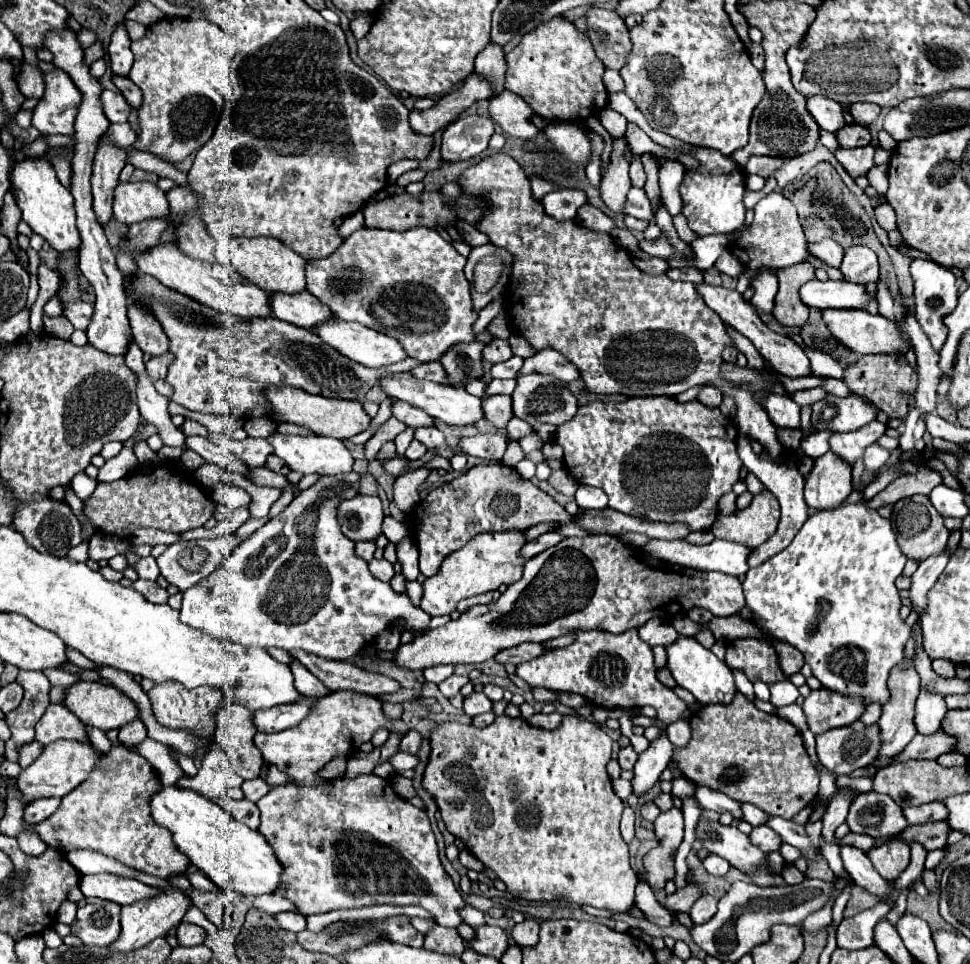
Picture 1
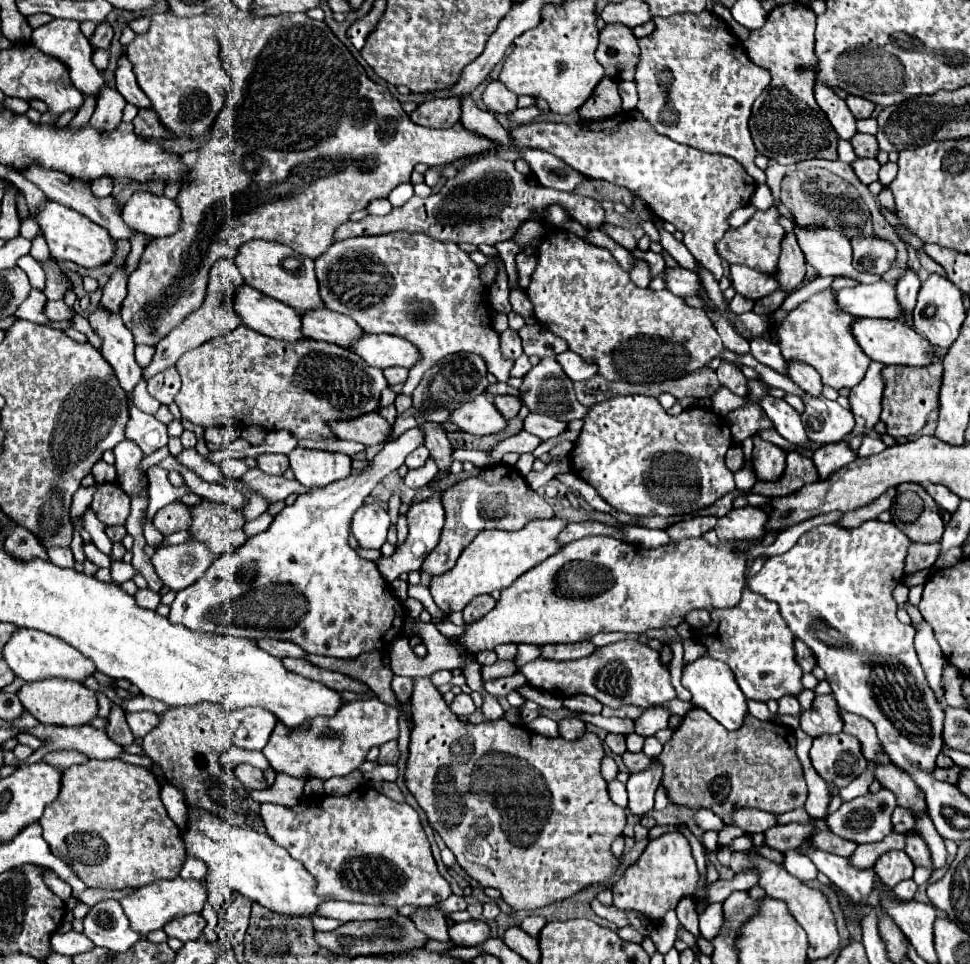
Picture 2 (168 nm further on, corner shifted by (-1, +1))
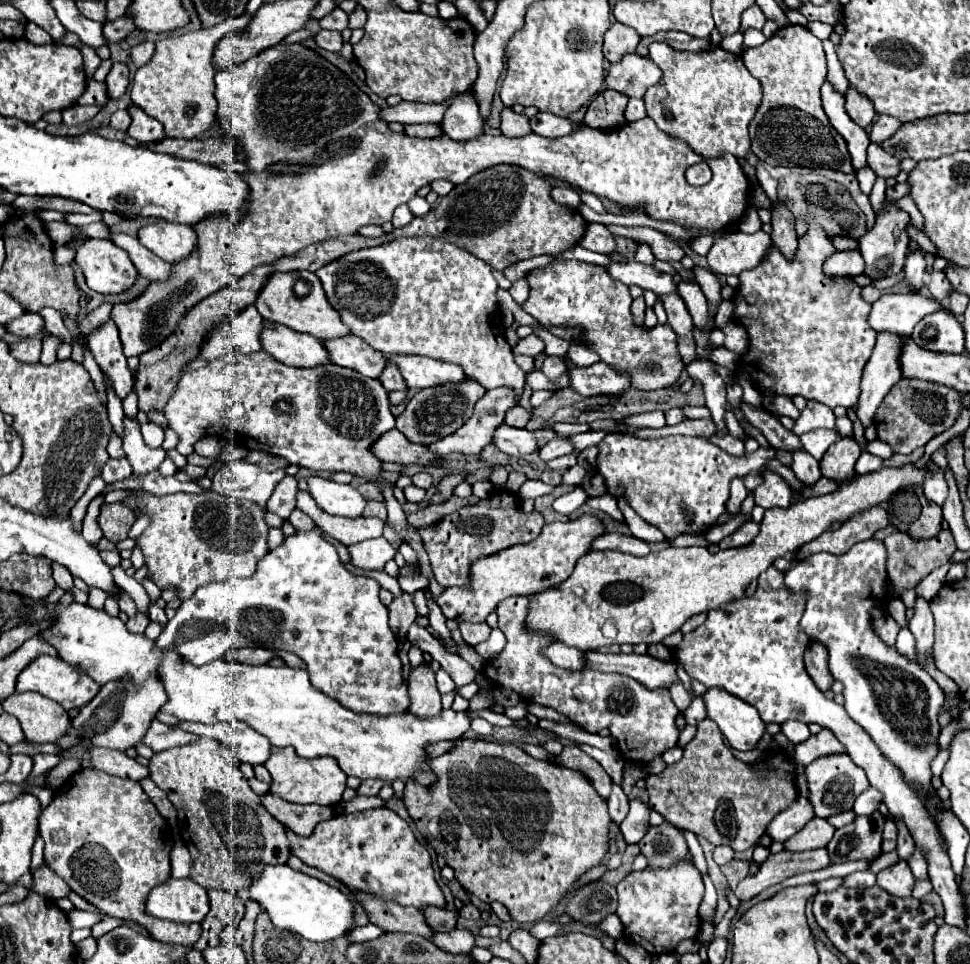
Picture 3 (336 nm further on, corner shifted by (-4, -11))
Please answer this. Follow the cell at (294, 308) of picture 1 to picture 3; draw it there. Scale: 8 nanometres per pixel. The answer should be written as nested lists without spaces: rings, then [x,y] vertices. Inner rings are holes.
[[[340,336],[338,340],[324,340],[330,360],[338,366],[352,368],[364,376],[378,378],[384,370],[384,354],[364,344],[358,336]]]

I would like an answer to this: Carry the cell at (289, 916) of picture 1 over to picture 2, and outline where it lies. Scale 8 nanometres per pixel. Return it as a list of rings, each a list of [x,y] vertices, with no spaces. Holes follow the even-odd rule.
[[[313,916],[313,926],[321,932],[331,932],[335,928],[339,928],[343,922],[339,920],[331,920],[331,918],[321,918],[321,916]]]

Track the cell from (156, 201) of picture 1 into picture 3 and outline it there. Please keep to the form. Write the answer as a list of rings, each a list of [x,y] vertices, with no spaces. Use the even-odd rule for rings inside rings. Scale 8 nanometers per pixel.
[[[166,220],[142,226],[138,230],[138,240],[168,264],[184,260],[196,248],[196,234],[192,226]]]

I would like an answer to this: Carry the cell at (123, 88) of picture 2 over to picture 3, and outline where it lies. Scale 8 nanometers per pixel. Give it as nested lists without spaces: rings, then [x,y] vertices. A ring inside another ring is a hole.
[[[130,104],[128,112],[132,116],[132,124],[128,128],[128,134],[132,138],[136,138],[140,144],[144,144],[144,142],[156,142],[156,140],[164,138],[162,124],[158,120],[154,120],[152,116],[148,116],[146,112],[142,112],[140,106]]]

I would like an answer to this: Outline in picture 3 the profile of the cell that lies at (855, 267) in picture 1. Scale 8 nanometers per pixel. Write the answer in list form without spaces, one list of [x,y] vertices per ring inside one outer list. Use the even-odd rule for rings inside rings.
[[[886,198],[884,202],[884,212],[878,214],[874,228],[870,228],[864,238],[858,240],[858,250],[866,262],[864,274],[868,278],[886,278],[886,276],[894,276],[898,272],[902,272],[904,268],[904,256],[906,256],[906,248],[908,248],[908,234],[906,234],[906,224],[908,224],[910,216],[898,208],[894,208],[890,204],[890,200]]]

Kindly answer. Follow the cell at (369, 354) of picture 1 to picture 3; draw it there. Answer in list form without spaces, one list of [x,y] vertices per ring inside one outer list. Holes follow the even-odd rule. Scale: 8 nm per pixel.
[[[386,356],[386,364],[396,364],[410,390],[460,382],[466,374],[460,366],[424,358],[424,356]]]

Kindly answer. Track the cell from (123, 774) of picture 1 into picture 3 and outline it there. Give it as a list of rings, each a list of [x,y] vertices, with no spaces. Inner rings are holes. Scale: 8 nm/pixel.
[[[90,768],[72,774],[54,792],[54,800],[40,814],[40,836],[44,840],[44,860],[48,868],[52,868],[76,894],[98,906],[102,912],[114,918],[140,922],[160,942],[184,944],[192,948],[192,944],[196,944],[196,940],[200,938],[200,924],[176,924],[152,918],[144,912],[144,900],[150,894],[150,888],[166,882],[172,876],[170,852],[174,846],[174,836],[168,820],[160,816],[160,812],[150,802],[150,798],[138,782],[112,778],[106,772]]]

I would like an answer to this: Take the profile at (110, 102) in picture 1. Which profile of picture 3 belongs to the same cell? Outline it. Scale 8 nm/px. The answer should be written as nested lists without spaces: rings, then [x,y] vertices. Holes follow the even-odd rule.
[[[126,110],[114,112],[112,118],[110,118],[110,126],[116,128],[116,130],[122,130],[122,132],[128,130],[128,126],[130,126],[130,116],[128,116],[128,112],[126,112]]]

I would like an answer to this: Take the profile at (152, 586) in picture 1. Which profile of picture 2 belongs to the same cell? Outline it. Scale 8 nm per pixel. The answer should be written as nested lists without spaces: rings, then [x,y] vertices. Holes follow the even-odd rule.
[[[145,588],[145,590],[137,590],[137,594],[135,594],[135,602],[137,602],[137,606],[141,606],[141,608],[155,610],[155,608],[159,606],[159,594],[157,594],[157,592],[151,592],[149,588]]]

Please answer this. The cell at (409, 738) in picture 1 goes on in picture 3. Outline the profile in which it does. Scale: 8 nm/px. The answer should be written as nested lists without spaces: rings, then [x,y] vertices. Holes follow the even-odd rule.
[[[364,780],[356,792],[364,794],[364,796],[376,796],[382,786],[384,786],[382,780]]]

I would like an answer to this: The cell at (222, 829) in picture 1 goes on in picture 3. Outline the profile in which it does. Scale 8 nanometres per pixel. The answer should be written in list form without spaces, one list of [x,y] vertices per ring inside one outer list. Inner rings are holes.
[[[288,864],[264,866],[262,872],[250,882],[250,900],[256,900],[270,916],[276,928],[300,934],[310,942],[324,942],[344,936],[354,928],[352,924],[352,904],[334,886],[312,878],[304,872],[292,870]]]

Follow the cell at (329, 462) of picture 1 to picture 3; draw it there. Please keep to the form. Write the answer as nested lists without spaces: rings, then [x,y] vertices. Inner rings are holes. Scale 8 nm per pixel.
[[[308,476],[306,482],[316,504],[328,514],[356,518],[366,506],[366,500],[352,484],[338,484],[322,476]]]

